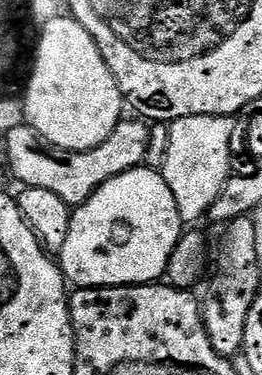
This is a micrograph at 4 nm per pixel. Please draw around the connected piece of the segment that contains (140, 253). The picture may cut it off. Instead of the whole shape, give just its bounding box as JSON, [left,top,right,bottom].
[58,166,182,288]

